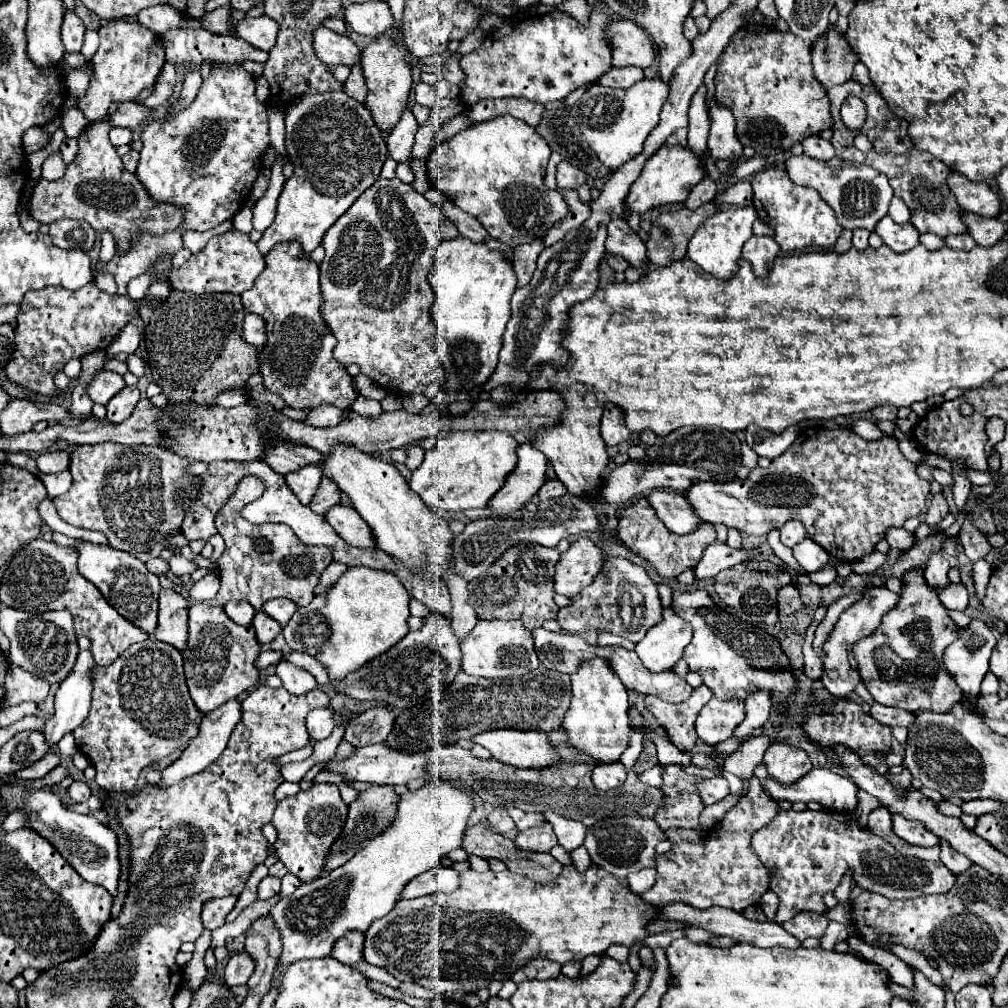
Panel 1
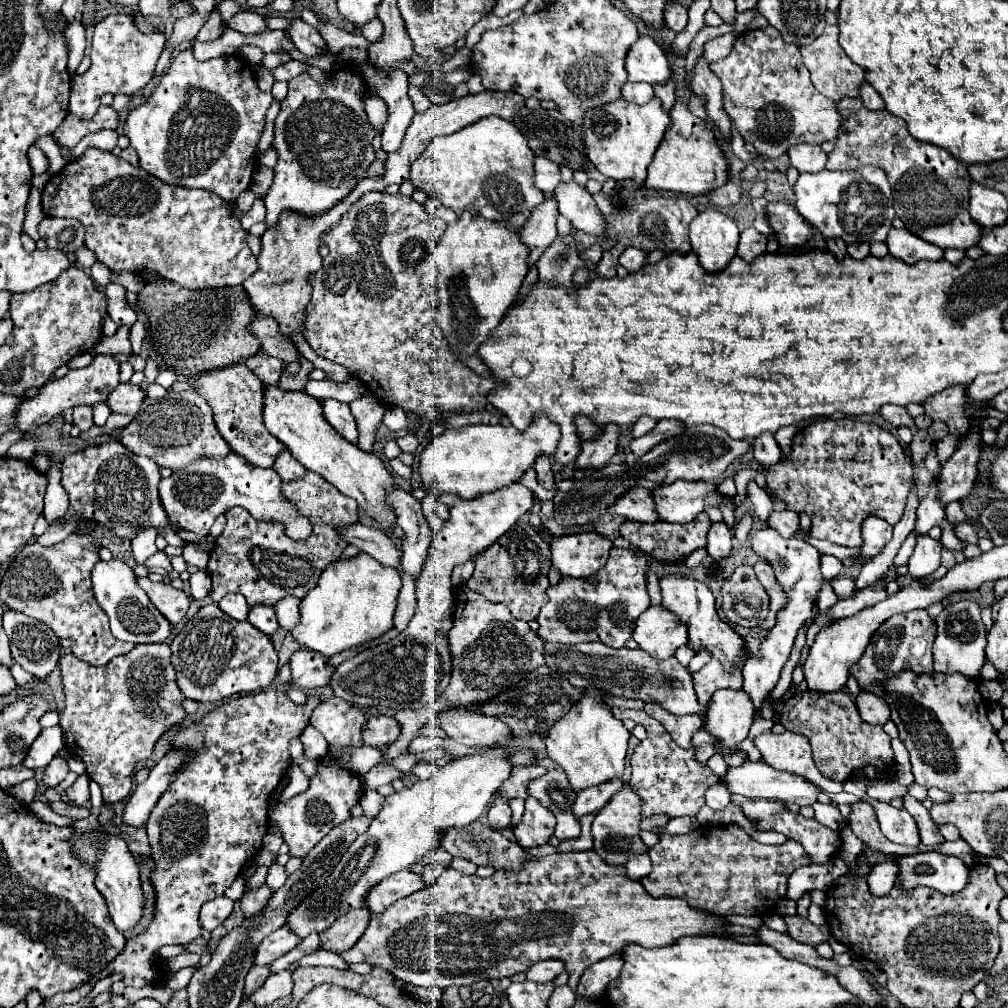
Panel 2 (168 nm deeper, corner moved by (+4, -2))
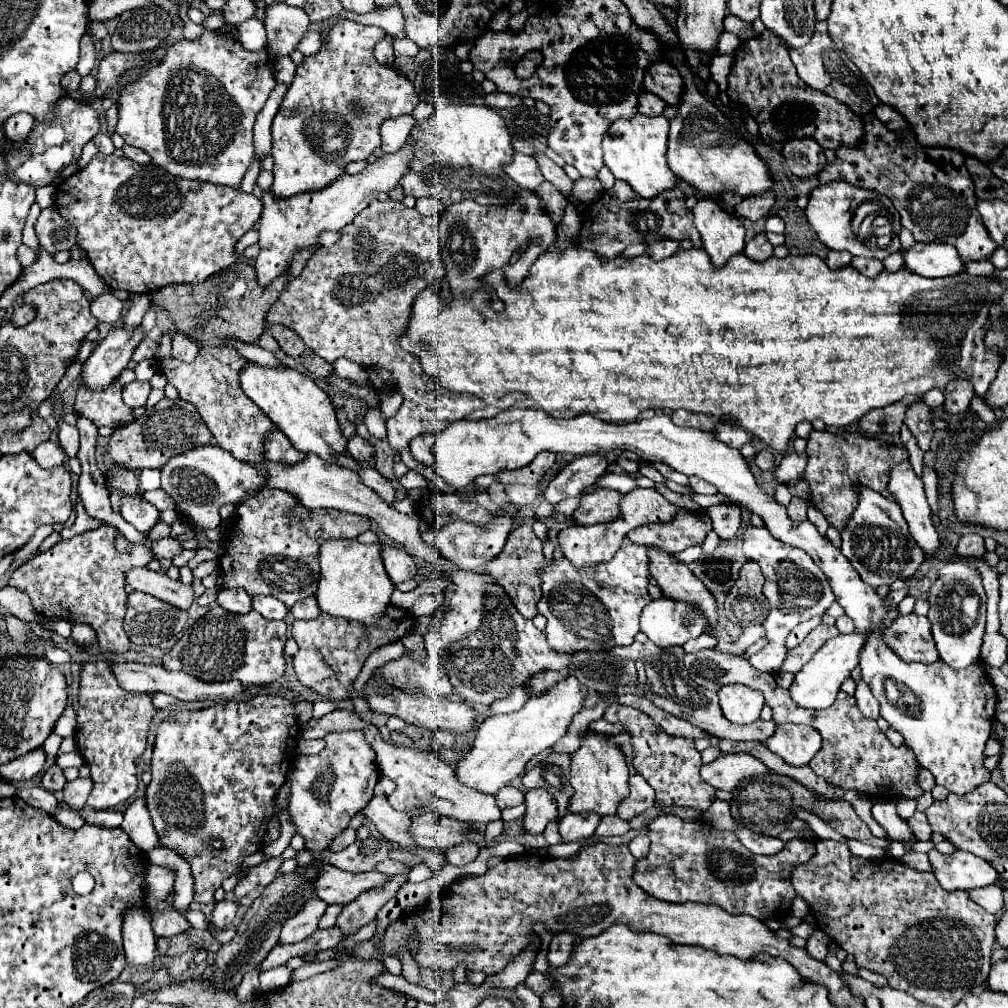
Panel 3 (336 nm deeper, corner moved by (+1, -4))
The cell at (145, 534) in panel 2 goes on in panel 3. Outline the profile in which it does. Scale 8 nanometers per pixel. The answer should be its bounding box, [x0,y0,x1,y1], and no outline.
[120,493,160,533]

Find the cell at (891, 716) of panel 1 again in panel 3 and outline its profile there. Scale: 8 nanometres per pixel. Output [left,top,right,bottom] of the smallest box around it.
[854,681,880,719]

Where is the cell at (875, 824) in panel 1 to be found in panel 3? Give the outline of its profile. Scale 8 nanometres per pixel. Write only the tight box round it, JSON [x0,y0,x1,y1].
[776,777,890,847]

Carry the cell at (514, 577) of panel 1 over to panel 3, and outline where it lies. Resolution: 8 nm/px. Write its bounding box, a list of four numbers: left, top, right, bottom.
[484,525,546,619]

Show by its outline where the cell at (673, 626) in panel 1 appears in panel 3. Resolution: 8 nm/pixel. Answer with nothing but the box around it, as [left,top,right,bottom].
[640,597,706,647]

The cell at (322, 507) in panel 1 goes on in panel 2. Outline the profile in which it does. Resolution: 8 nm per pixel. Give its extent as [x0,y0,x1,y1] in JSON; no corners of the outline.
[207,471,359,607]

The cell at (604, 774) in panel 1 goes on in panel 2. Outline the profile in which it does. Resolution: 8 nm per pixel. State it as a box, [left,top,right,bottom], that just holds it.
[573,779,623,817]

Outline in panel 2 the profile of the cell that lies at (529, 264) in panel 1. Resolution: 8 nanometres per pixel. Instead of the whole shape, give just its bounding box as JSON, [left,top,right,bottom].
[521,195,557,267]

